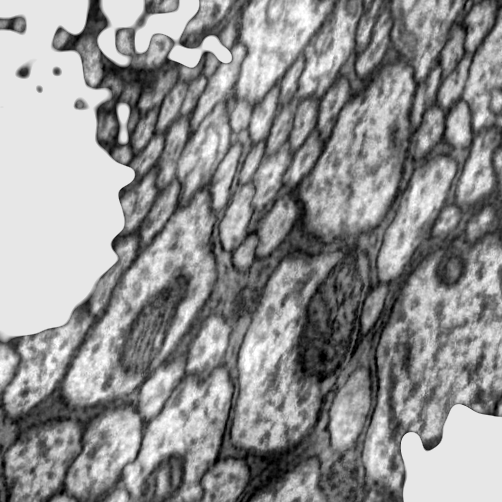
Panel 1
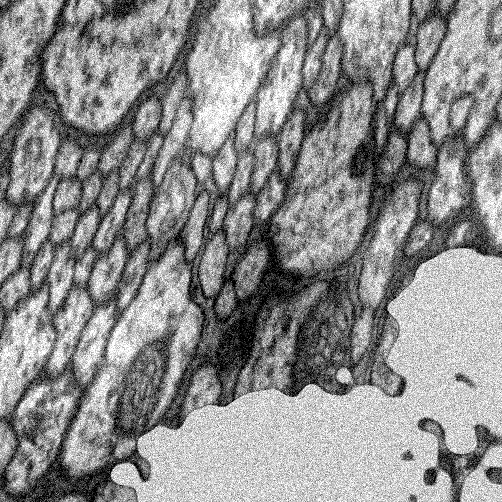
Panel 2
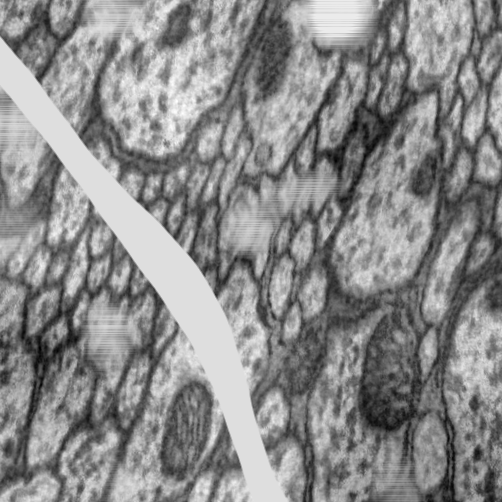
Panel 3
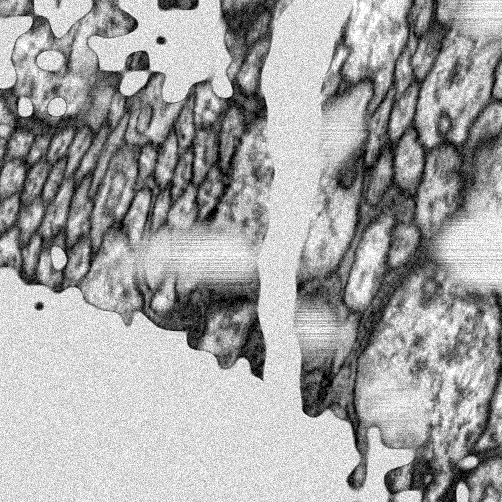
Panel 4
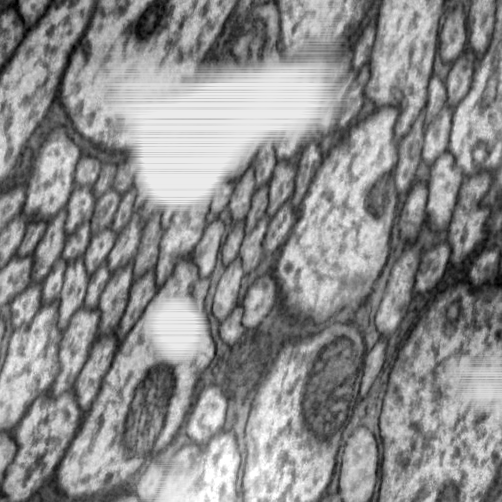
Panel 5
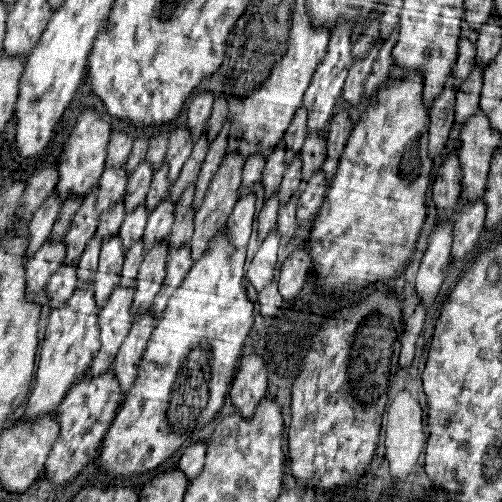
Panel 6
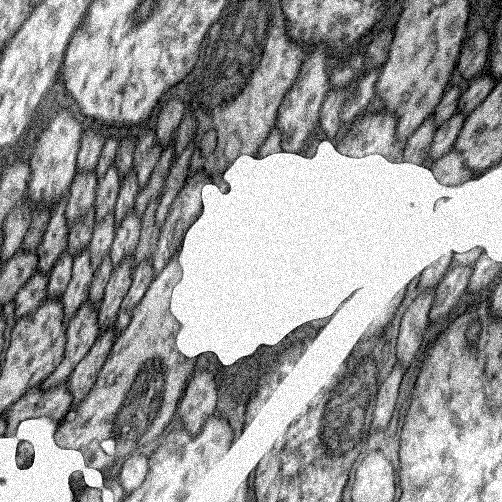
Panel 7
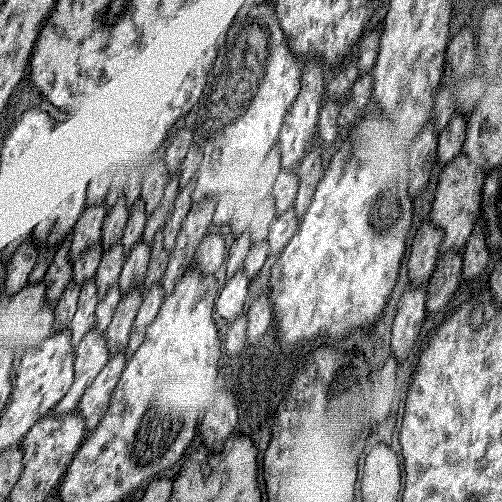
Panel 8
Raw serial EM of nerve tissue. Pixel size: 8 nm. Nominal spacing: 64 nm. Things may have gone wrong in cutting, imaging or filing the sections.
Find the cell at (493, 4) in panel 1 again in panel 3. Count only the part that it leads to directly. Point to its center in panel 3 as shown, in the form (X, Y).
(493, 56)

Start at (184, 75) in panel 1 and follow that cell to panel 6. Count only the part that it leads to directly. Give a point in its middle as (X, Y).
(199, 112)

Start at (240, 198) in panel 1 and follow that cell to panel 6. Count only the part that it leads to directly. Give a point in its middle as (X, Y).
(263, 269)

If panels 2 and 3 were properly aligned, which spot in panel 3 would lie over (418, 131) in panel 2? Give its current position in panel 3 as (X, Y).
(483, 138)

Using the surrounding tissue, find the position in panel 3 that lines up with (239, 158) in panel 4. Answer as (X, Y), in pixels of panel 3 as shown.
(358, 188)

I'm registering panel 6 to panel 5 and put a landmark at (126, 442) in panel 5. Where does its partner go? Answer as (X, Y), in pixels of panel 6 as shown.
(169, 411)

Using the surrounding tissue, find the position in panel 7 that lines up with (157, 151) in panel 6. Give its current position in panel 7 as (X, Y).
(126, 150)

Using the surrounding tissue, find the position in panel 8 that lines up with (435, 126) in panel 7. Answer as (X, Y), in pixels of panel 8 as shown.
(435, 125)

